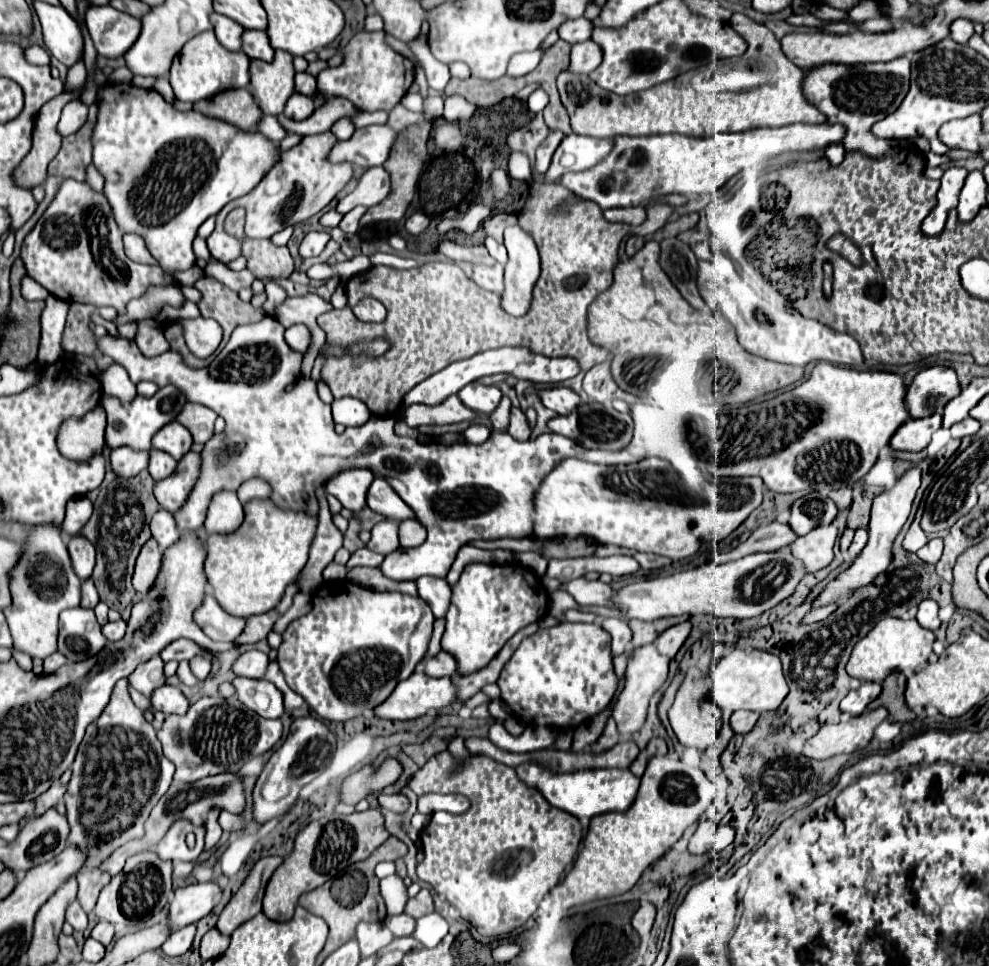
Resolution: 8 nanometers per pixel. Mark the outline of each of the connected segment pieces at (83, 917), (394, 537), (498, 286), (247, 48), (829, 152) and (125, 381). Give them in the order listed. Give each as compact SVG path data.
M73 902L73 904L67 908L65 920L73 926L73 930L85 930L85 928L87 928L87 914L85 914L83 908L79 906L79 902Z
M383 520L373 526L371 540L367 542L367 548L379 554L391 554L399 548L399 524L395 520Z
M475 264L471 278L481 288L497 292L497 294L503 294L503 266L501 264L497 264L497 266Z
M243 30L241 50L249 58L261 58L265 62L271 62L271 56L273 56L273 48L271 48L269 38L263 30Z
M833 142L827 146L825 150L825 156L829 158L831 164L839 164L843 160L843 144L841 142Z
M115 362L111 366L107 366L105 370L99 370L99 382L103 388L103 396L113 396L121 404L129 404L137 396L135 384L129 380L123 366L119 366Z

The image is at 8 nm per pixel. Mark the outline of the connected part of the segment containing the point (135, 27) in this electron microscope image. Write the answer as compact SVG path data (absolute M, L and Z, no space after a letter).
M109 4L89 6L85 20L97 54L105 58L123 56L131 44L135 44L141 32L139 18L123 14Z

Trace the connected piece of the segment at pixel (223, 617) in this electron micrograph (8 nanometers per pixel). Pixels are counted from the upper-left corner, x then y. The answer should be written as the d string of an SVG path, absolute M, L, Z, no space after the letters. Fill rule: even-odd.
M211 594L203 596L201 606L195 610L195 622L215 642L233 642L245 626L243 618L227 614Z

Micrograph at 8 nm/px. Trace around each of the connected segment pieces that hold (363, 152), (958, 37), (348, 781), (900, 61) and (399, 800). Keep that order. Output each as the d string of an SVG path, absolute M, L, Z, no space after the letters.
M365 126L357 128L349 140L337 140L331 148L329 162L349 162L359 168L381 166L389 158L391 142L395 142L395 130L389 126Z
M955 20L951 24L951 38L955 42L967 44L967 40L973 36L973 24L969 20Z
M385 758L377 768L375 764L367 764L343 780L339 788L339 800L355 806L369 794L381 792L383 788L395 784L401 774L403 766L395 758Z
M901 56L891 62L875 62L875 64L857 64L857 66L847 66L847 64L823 64L823 66L813 66L803 70L803 96L817 106L825 116L827 122L839 122L847 128L843 144L845 150L863 150L863 136L869 134L869 128L883 120L887 116L887 110L895 108L895 100L907 94L909 90L909 58Z
M379 794L379 804L395 814L403 814L409 808L409 798L405 794Z

